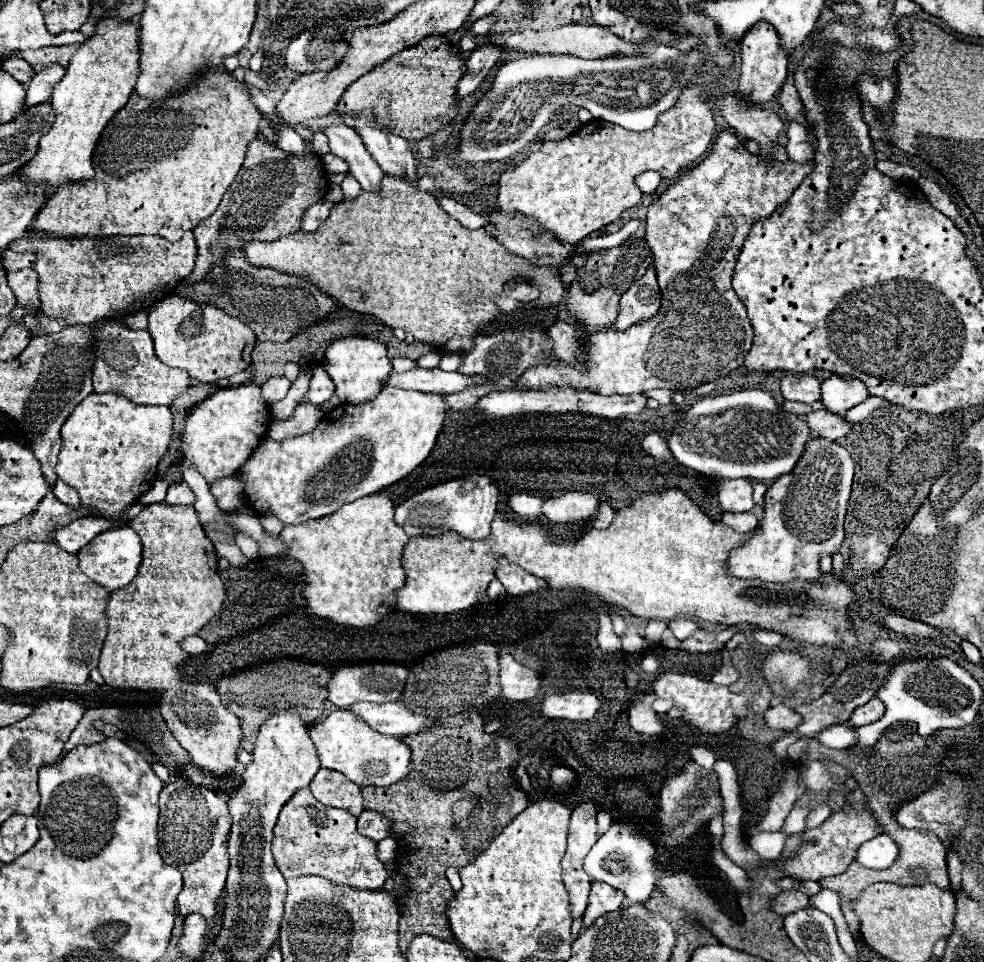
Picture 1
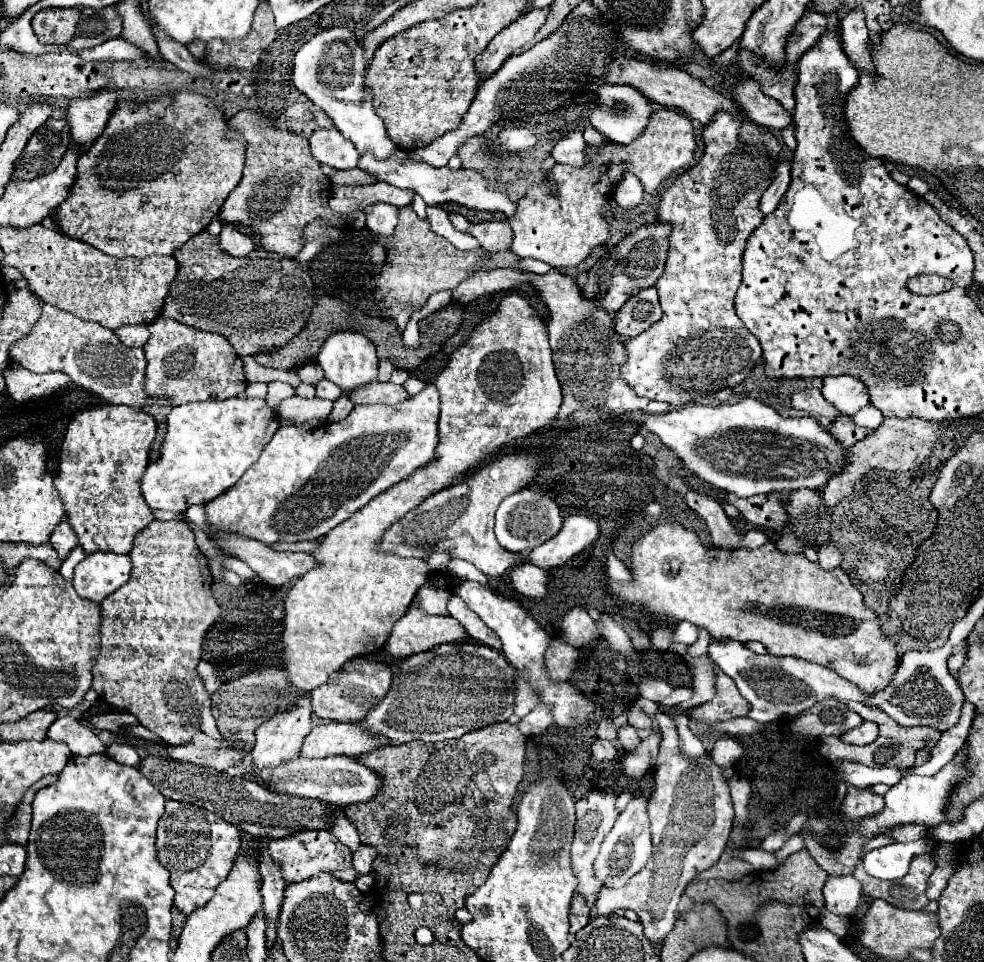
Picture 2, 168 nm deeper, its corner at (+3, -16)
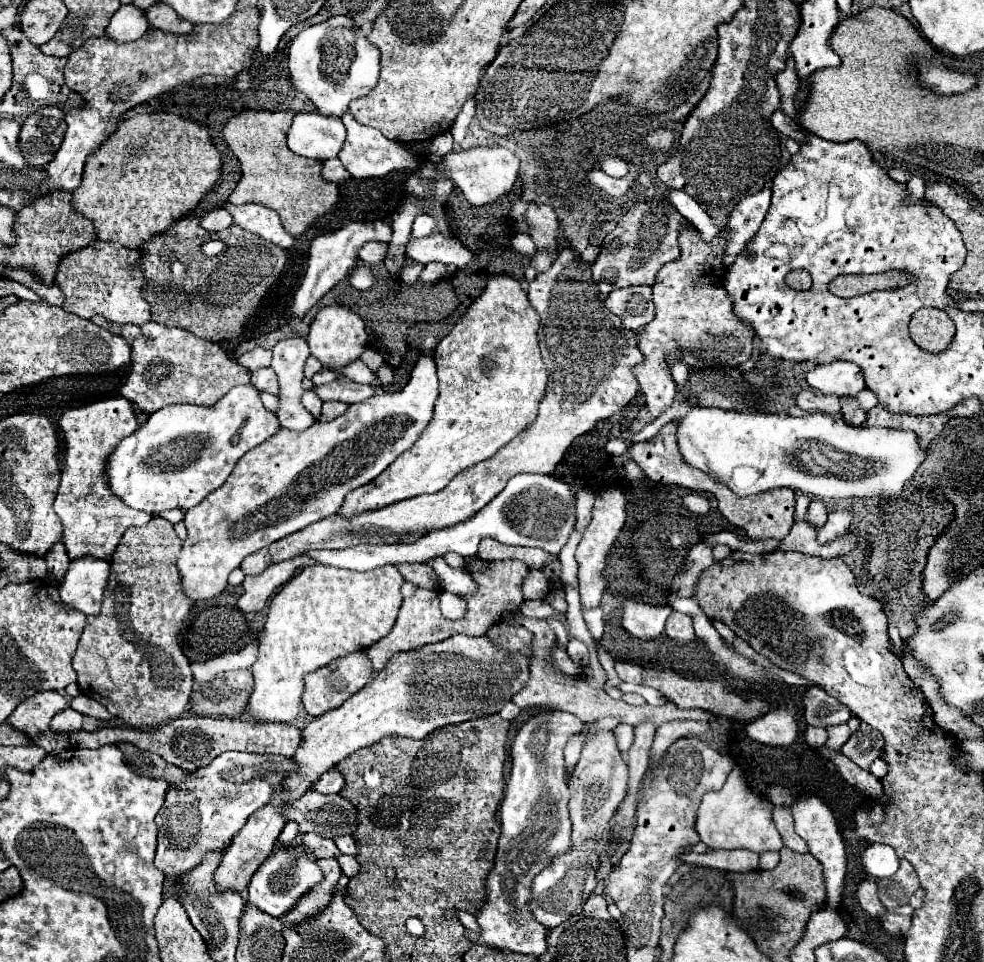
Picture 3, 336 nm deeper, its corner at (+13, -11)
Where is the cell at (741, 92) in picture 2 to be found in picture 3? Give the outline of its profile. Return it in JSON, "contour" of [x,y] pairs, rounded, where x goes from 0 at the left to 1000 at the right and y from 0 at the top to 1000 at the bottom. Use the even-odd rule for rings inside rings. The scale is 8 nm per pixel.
{"contour":[[[794,113],[784,120],[784,130],[786,130],[792,138],[796,138],[796,140],[812,147],[812,149],[818,147],[818,138],[814,136],[814,132],[812,132],[804,122],[800,122]]]}

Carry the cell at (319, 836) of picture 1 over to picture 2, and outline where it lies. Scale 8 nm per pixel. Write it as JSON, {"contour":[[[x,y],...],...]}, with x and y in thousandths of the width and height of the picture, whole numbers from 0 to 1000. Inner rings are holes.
{"contour":[[[312,863],[312,865],[304,865],[298,867],[294,871],[286,871],[286,873],[275,873],[273,875],[273,888],[279,896],[286,898],[286,906],[292,919],[298,917],[306,917],[312,915],[324,906],[336,906],[342,909],[347,915],[361,915],[361,902],[357,900],[357,886],[355,881],[351,881],[349,877],[345,877],[345,873],[332,865],[332,863]],[[353,888],[353,890],[351,890]]]}

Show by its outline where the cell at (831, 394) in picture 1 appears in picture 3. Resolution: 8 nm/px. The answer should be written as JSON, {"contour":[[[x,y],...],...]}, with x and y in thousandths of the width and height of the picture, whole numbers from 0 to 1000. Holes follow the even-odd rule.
{"contour":[[[849,375],[842,379],[830,379],[820,388],[820,398],[838,411],[869,413],[879,404],[877,388],[869,377]]]}

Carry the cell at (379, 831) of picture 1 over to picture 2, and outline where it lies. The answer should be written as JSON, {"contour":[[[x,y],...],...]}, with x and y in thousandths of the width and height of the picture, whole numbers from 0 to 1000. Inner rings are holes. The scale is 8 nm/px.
{"contour":[[[367,879],[363,886],[359,886],[359,902],[363,902],[363,909],[375,909],[377,898],[383,892],[383,886],[377,879]]]}

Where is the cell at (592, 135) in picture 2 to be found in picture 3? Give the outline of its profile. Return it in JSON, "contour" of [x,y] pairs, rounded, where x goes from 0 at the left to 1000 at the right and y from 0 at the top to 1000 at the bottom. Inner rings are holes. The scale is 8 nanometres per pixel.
{"contour":[[[617,159],[609,161],[609,169],[611,169],[611,176],[621,184],[635,184],[637,178],[639,178],[635,167],[629,167],[629,163],[623,163],[623,161],[617,161]]]}

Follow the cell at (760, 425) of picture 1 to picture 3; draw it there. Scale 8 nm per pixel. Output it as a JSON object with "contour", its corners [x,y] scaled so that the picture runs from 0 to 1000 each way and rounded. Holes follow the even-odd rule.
{"contour":[[[702,423],[688,438],[688,463],[690,463],[690,471],[694,473],[694,477],[702,485],[712,488],[723,498],[739,504],[745,512],[749,512],[753,517],[773,512],[779,508],[804,506],[808,510],[816,510],[818,515],[830,515],[834,519],[857,519],[857,517],[903,517],[903,519],[908,519],[916,512],[922,498],[926,498],[926,494],[930,492],[930,488],[938,481],[938,477],[942,473],[940,469],[934,467],[932,452],[926,448],[912,448],[912,446],[899,446],[899,444],[865,444],[859,438],[847,436],[845,431],[836,431],[836,429],[822,429],[816,433],[804,433],[804,431],[786,431],[786,429],[771,429],[771,427],[737,427],[737,425],[727,425],[727,423]]]}

